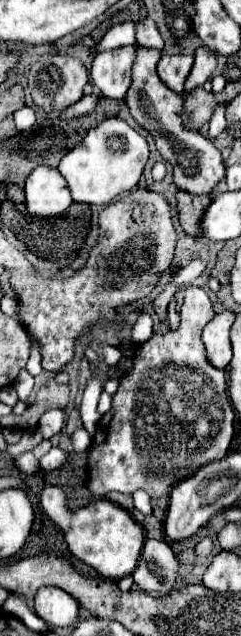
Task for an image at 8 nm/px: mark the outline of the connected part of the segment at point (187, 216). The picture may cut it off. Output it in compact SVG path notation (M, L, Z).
M178 190L178 216L180 216L180 226L184 228L186 234L196 236L196 220L200 218L202 206L212 200L210 194L192 194Z

